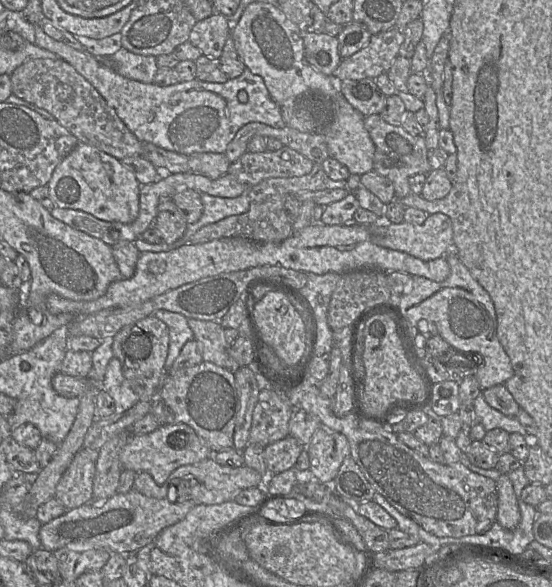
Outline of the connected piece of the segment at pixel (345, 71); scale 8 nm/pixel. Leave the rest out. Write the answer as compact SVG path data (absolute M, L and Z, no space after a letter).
M399 27L373 34L363 48L341 60L333 77L339 81L375 79L387 73L399 55L403 40L402 28Z

